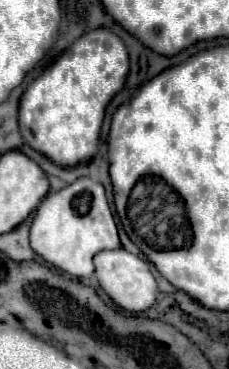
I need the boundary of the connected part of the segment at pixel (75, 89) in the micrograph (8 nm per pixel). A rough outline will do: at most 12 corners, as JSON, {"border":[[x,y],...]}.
{"border":[[84,34],[20,98],[20,132],[58,166],[98,150],[128,50]]}

